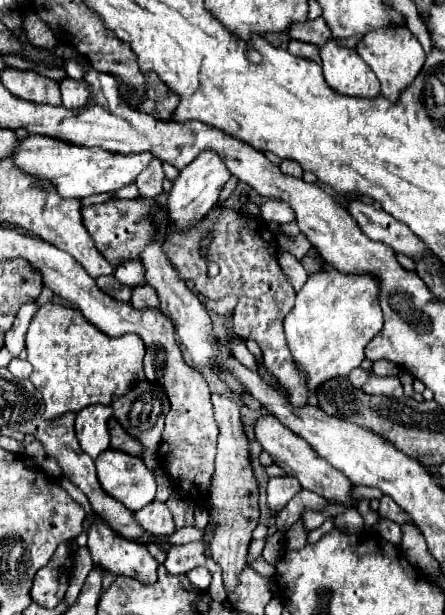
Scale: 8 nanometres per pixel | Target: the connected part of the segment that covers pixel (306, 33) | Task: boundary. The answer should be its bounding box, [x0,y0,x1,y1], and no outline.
[288,18,332,46]

